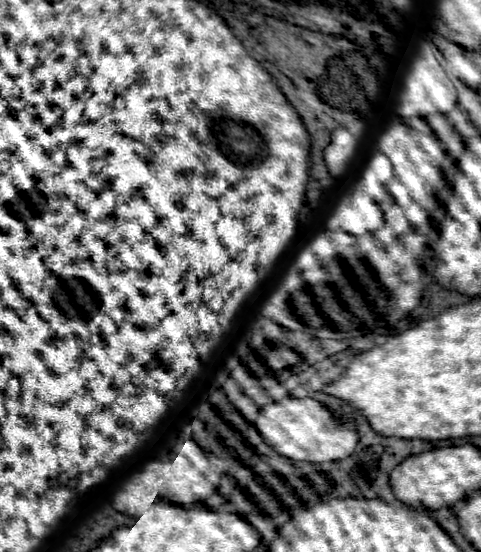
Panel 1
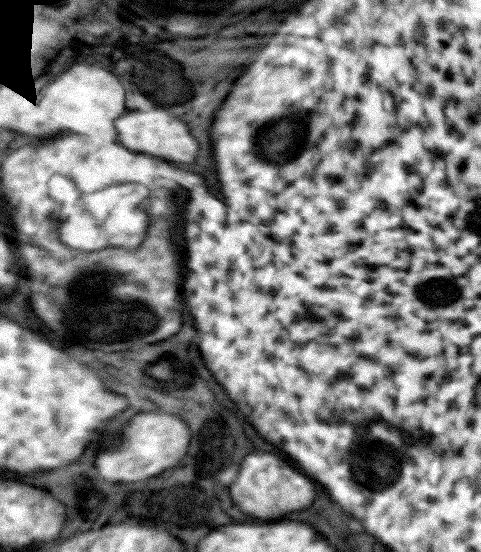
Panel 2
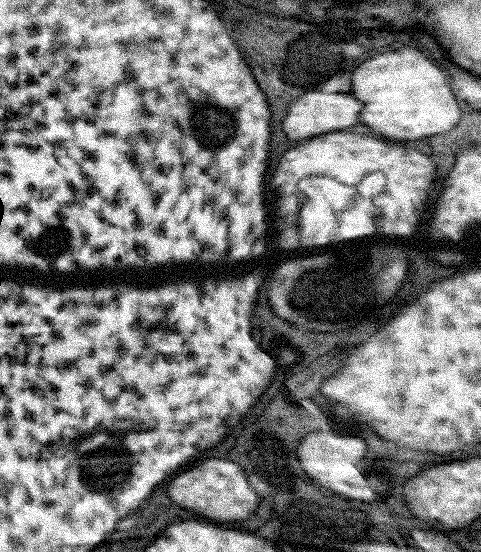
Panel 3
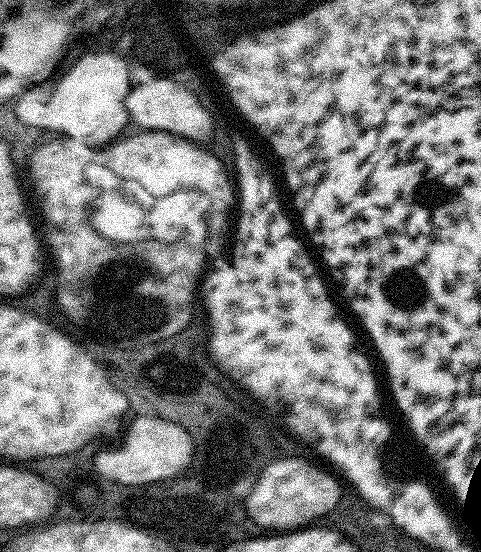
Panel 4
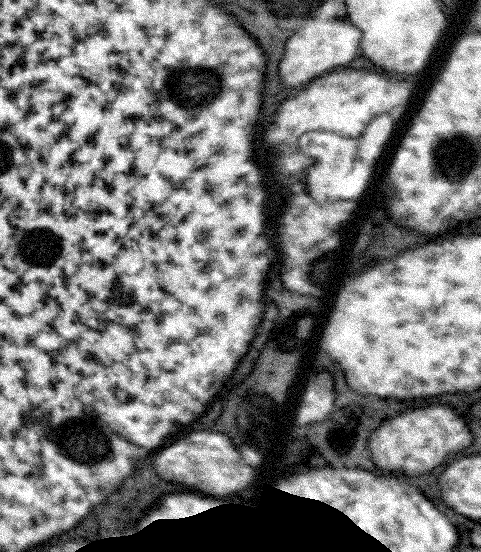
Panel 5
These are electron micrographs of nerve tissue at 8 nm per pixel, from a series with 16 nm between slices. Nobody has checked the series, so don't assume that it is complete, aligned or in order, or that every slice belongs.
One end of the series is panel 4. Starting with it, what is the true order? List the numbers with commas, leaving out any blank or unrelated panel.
4, 3, 2, 1, 5

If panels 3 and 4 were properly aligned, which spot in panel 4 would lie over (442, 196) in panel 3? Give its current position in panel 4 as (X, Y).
(16, 184)

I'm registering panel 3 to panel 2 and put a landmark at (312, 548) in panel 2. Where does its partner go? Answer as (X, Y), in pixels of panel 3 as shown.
(170, 545)

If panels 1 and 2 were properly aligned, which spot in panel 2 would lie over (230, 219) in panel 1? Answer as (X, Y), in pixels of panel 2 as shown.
(289, 213)

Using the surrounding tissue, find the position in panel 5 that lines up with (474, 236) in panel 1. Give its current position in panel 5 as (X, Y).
(428, 166)

